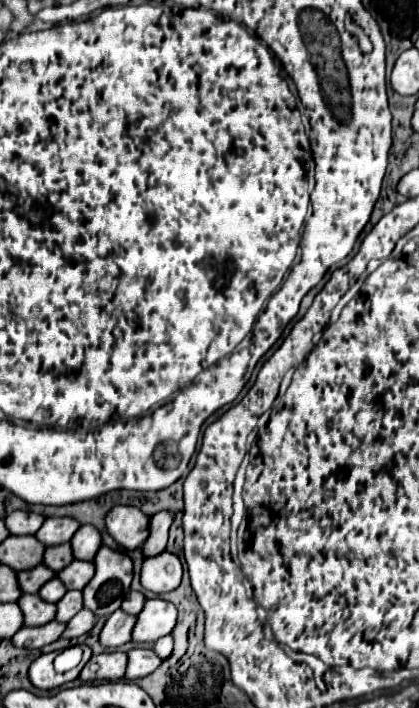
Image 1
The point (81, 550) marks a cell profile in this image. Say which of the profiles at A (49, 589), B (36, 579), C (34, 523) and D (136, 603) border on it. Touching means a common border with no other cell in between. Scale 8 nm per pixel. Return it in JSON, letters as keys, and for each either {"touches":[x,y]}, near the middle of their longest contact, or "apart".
{"A":"apart","B":"apart","C":"apart","D":"apart"}

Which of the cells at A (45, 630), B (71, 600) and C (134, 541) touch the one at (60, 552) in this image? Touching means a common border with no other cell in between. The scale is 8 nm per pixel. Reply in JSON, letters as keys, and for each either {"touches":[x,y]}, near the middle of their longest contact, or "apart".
{"A":"apart","B":"apart","C":"apart"}

